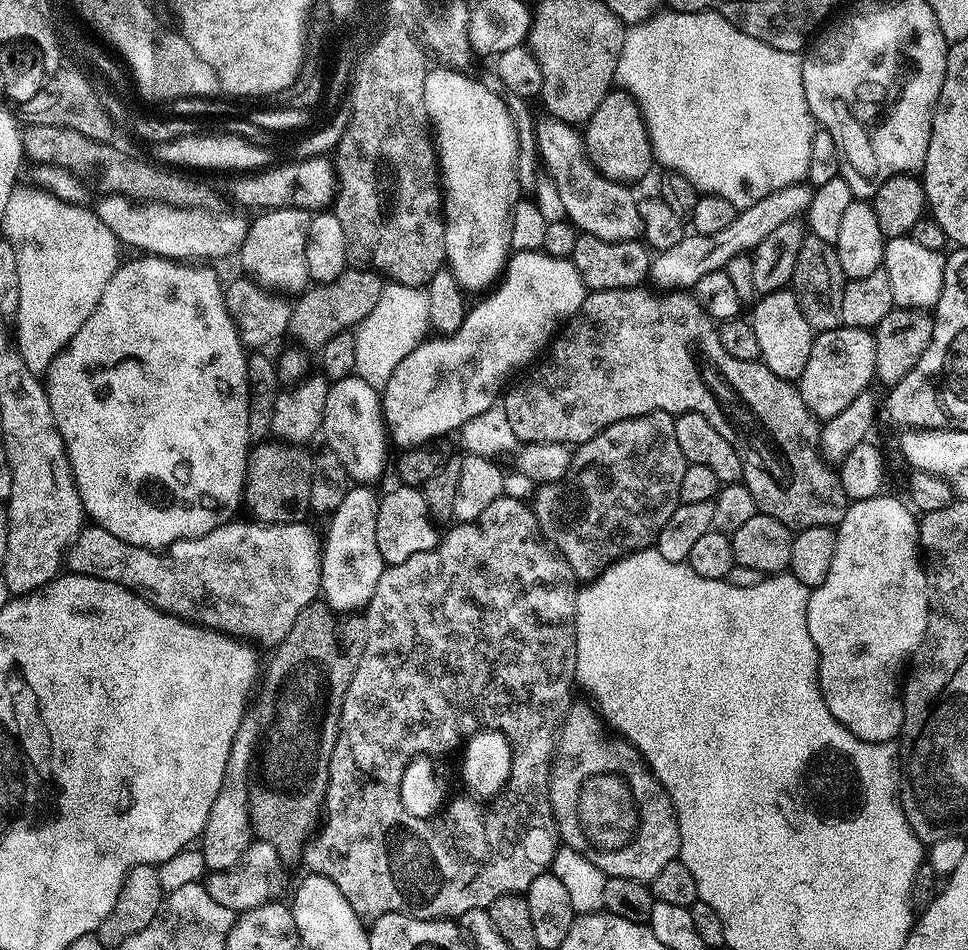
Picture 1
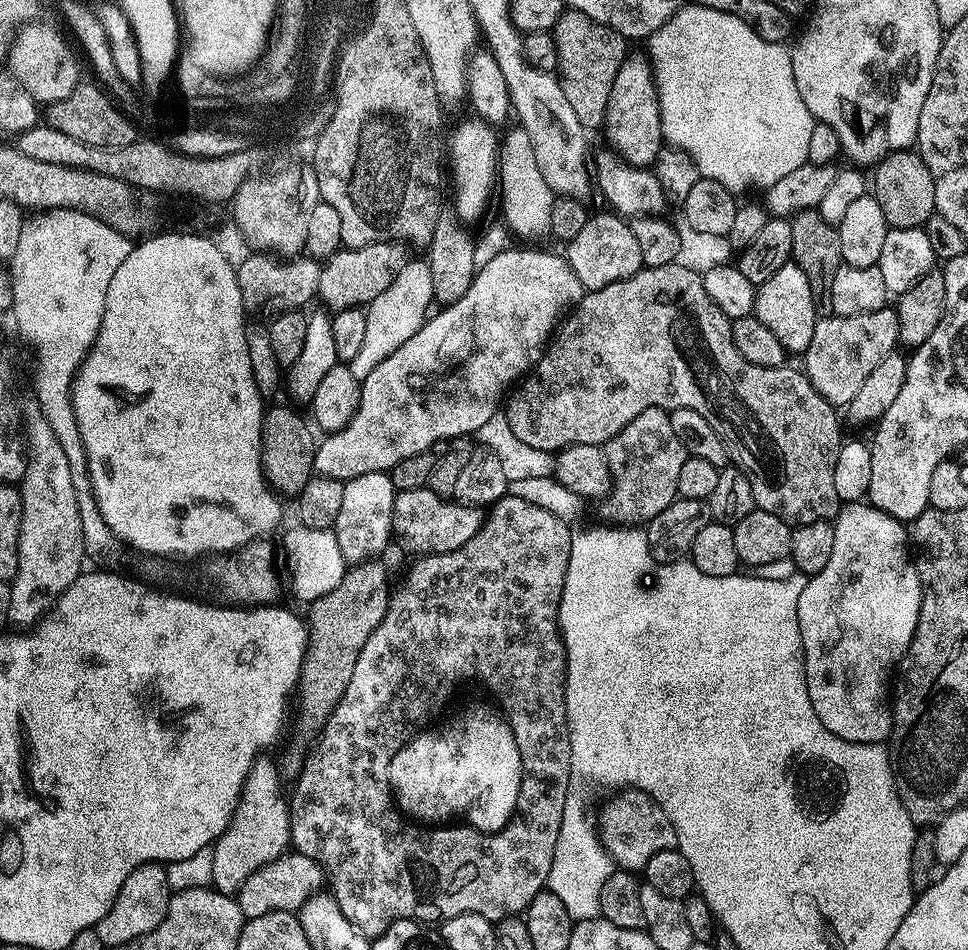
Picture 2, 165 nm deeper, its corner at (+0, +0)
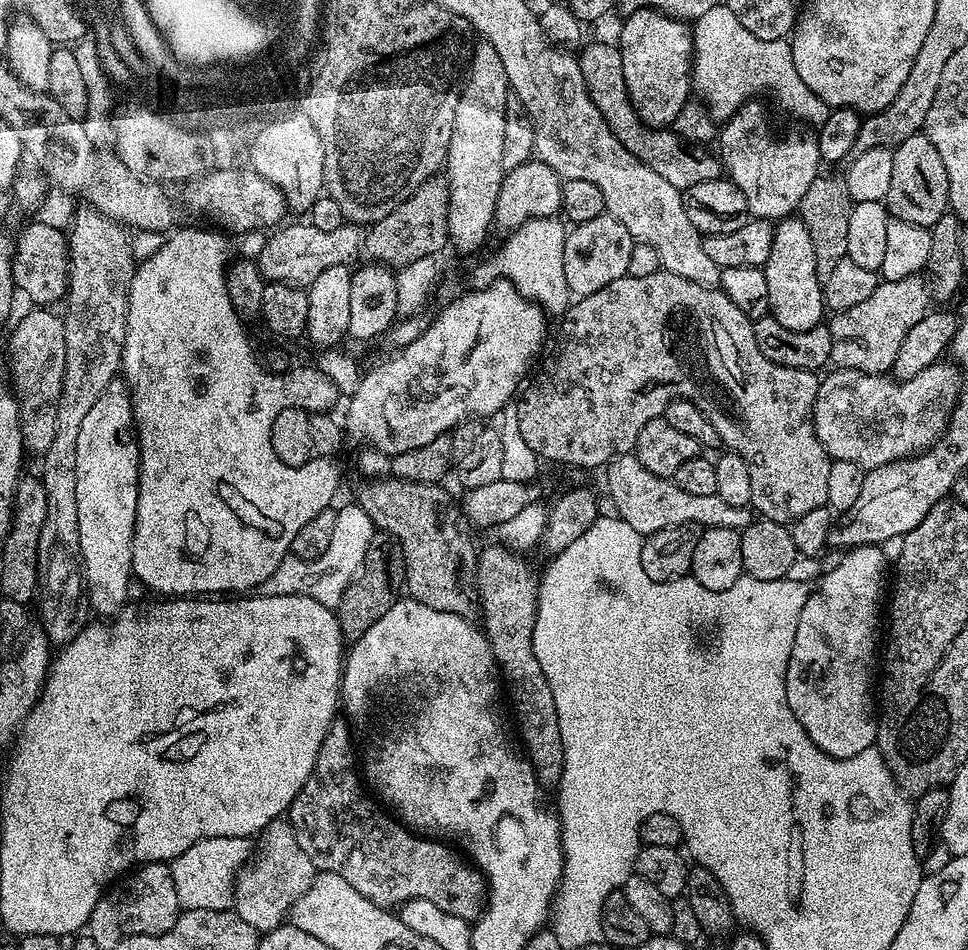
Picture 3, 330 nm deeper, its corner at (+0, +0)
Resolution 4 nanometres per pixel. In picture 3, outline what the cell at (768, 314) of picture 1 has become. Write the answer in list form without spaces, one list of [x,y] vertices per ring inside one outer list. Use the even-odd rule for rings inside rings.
[[[785,218],[773,227],[774,238],[770,246],[770,258],[764,264],[766,274],[766,294],[768,310],[775,320],[782,322],[786,330],[810,330],[825,319],[824,289],[822,281],[816,273],[814,262],[814,246],[810,243],[810,234],[806,234],[806,226],[798,218]]]

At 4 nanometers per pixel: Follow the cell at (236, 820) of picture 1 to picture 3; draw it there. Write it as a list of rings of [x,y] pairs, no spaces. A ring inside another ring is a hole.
[[[281,818],[269,824],[259,840],[254,855],[236,877],[234,911],[242,918],[242,922],[250,922],[257,934],[263,934],[285,923],[294,902],[298,902],[298,898],[310,890],[318,869],[314,862],[310,862],[306,850],[298,846],[298,838],[287,819]]]

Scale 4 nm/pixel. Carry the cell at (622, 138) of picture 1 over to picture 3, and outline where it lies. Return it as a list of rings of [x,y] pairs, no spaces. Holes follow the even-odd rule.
[[[652,8],[629,12],[623,19],[618,47],[622,54],[622,78],[626,78],[630,102],[647,128],[675,125],[689,103],[688,92],[690,96],[693,91],[692,29],[685,21]]]

